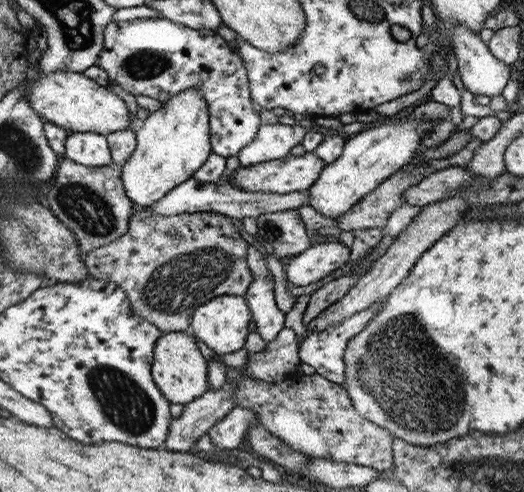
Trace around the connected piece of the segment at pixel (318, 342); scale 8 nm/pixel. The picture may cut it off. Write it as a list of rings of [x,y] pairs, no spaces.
[[[388,296],[376,300],[376,302],[364,310],[348,318],[344,318],[344,320],[340,320],[338,324],[330,324],[328,328],[324,328],[324,331],[308,334],[308,336],[302,340],[302,343],[300,343],[300,348],[298,348],[299,359],[304,363],[308,363],[308,365],[312,365],[312,367],[316,369],[316,373],[322,377],[343,385],[344,377],[346,377],[344,349],[346,349],[348,341],[350,341],[354,335],[358,335],[358,333],[368,325],[368,321],[372,321],[372,317],[386,305],[386,301],[388,301]]]

